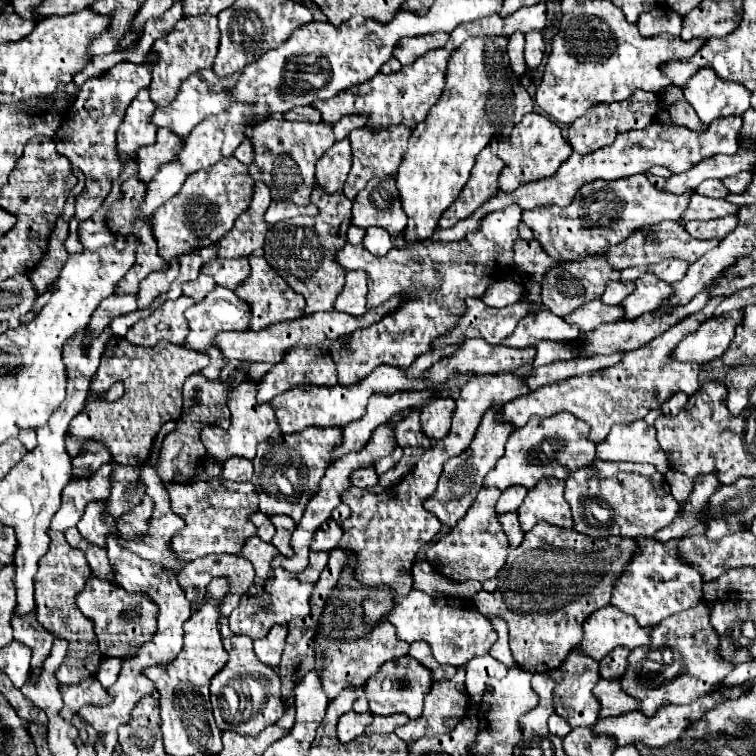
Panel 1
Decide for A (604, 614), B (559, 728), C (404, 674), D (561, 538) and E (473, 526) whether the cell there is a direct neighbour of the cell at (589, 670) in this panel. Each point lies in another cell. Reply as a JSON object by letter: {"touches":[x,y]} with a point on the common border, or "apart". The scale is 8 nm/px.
{"A":{"touches":[587,656]},"B":{"touches":[563,719]},"C":"apart","D":{"touches":[566,657]},"E":"apart"}

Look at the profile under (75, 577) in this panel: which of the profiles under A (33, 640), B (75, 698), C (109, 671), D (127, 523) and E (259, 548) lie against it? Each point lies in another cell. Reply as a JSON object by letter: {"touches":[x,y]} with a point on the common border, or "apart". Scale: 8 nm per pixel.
{"A":{"touches":[43,626]},"B":{"touches":[76,681]},"C":{"touches":[97,666]},"D":"apart","E":"apart"}

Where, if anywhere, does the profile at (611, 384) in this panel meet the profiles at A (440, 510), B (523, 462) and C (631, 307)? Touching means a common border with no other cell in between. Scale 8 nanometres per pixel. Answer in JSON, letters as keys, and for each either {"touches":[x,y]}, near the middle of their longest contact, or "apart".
{"A":{"touches":[502,422]},"B":{"touches":[570,414]},"C":"apart"}

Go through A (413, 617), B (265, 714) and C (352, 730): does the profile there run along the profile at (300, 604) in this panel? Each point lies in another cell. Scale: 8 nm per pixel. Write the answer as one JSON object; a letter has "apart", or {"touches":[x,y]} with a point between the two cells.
{"A":"apart","B":{"touches":[244,635]},"C":"apart"}

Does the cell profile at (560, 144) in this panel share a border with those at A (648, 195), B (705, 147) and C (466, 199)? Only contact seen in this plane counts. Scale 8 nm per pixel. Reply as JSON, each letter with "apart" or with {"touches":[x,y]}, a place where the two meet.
{"A":"apart","B":{"touches":[538,179]},"C":{"touches":[502,170]}}

